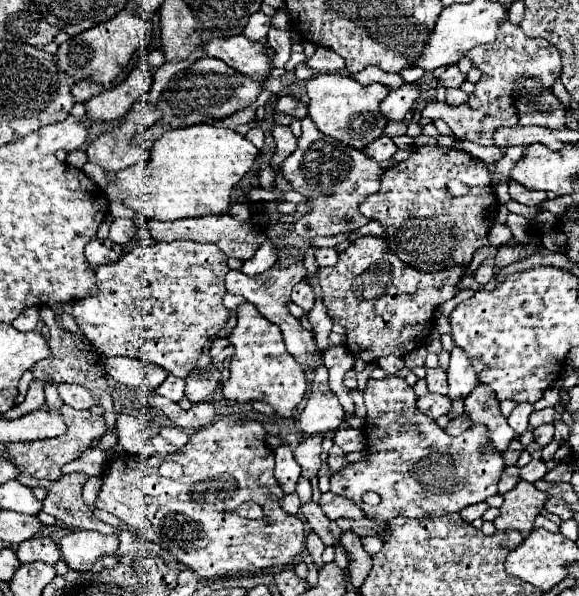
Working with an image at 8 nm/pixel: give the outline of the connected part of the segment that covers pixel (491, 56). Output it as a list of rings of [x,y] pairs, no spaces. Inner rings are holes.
[[[510,21],[500,23],[494,43],[474,47],[474,51],[468,51],[468,57],[482,71],[482,79],[476,83],[470,99],[458,107],[450,107],[446,103],[428,103],[424,109],[424,117],[430,121],[442,117],[456,139],[468,139],[478,145],[492,145],[492,133],[496,127],[518,125],[516,109],[512,107],[512,97],[520,91],[520,87],[514,83],[518,77],[538,77],[542,79],[544,87],[550,89],[562,71],[560,55],[554,45],[550,45],[546,39],[526,37],[522,29],[518,25],[512,25]]]

